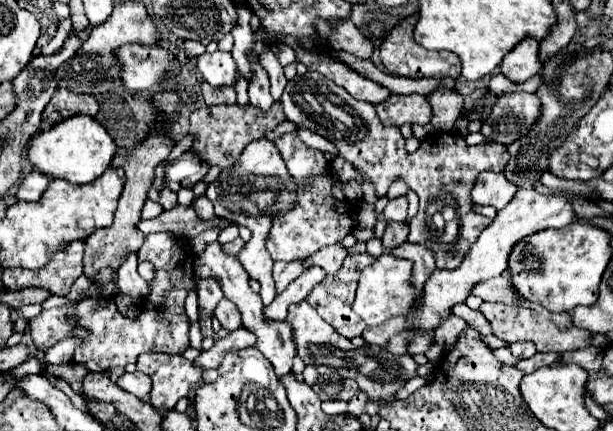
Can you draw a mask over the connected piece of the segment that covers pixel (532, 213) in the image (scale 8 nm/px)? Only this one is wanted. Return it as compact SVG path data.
M518 189L514 199L498 211L496 219L480 233L478 241L472 245L472 249L468 251L468 257L464 257L462 265L452 269L452 271L440 271L436 269L432 273L432 277L428 279L428 283L424 285L424 297L420 307L416 309L414 319L408 319L408 325L414 325L416 329L422 331L430 331L436 329L440 325L442 319L446 319L450 315L452 305L456 303L464 303L470 289L480 283L486 281L490 277L500 275L502 271L506 271L506 263L508 263L508 253L512 249L512 245L516 241L520 241L520 237L532 235L540 229L548 229L548 227L566 227L570 223L574 223L576 219L576 211L568 199L570 191L560 191L556 195L542 195L538 191L528 191L528 189Z

